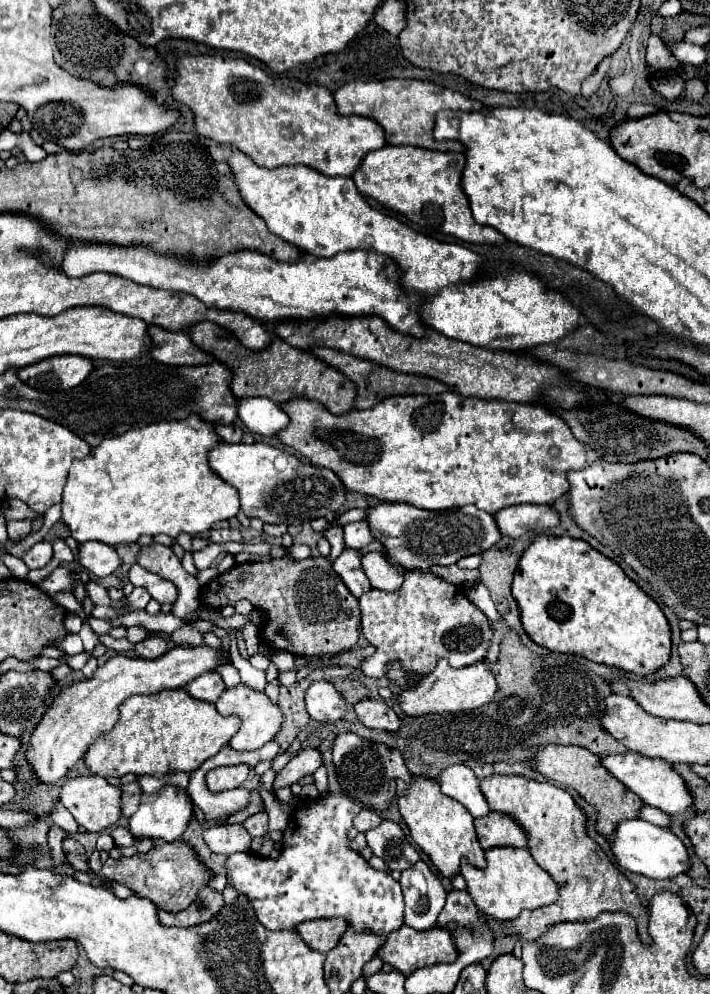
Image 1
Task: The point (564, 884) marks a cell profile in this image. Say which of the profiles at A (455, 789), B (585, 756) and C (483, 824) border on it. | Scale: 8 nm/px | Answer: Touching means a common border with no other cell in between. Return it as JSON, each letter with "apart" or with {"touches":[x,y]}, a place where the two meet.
{"A":{"touches":[484,796]},"B":{"touches":[556,784]},"C":{"touches":[514,821]}}

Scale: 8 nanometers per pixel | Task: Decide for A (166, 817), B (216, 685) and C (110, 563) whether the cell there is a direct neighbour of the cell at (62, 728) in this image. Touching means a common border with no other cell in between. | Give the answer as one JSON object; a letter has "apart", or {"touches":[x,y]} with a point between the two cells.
{"A":"apart","B":{"touches":[196,676]},"C":"apart"}

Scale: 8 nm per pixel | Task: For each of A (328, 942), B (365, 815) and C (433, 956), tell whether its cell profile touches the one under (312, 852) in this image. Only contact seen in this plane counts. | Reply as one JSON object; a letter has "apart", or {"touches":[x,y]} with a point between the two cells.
{"A":{"touches":[323,918]},"B":{"touches":[354,816]},"C":{"touches":[394,930]}}

